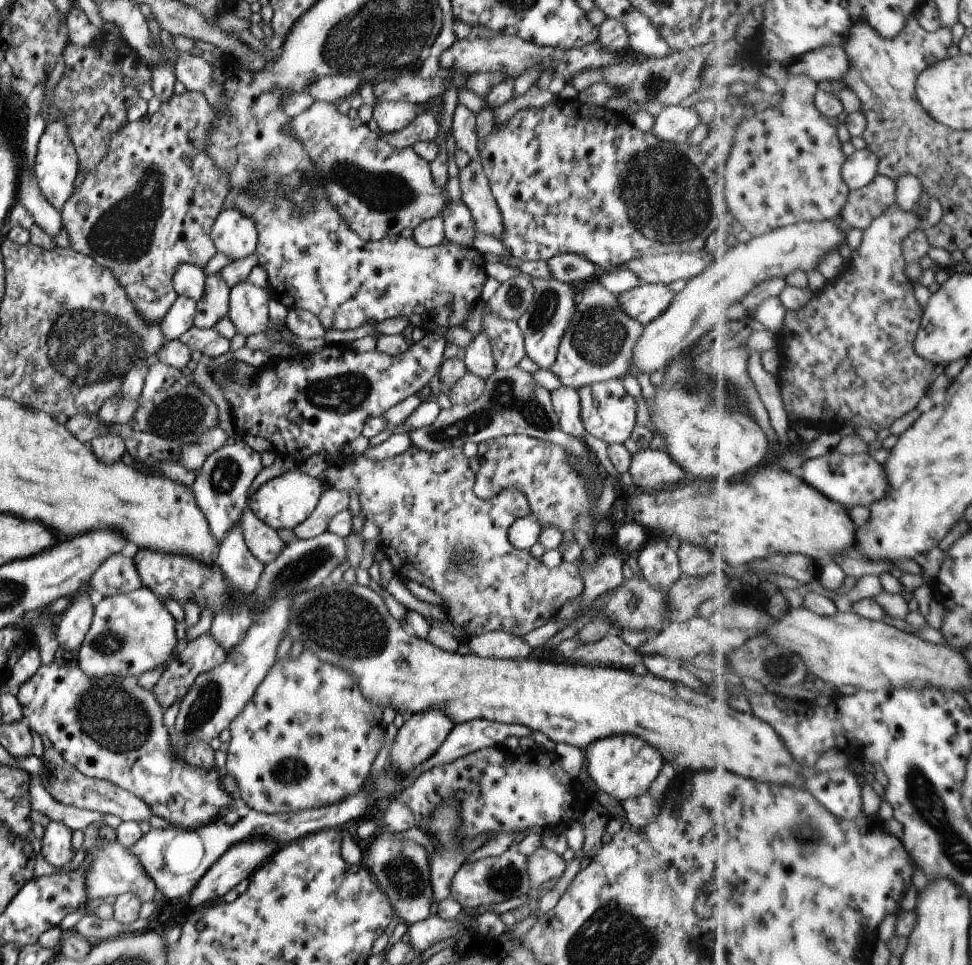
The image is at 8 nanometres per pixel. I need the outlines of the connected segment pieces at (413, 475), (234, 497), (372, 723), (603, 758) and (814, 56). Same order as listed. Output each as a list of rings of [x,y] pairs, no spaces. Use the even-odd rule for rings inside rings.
[[[411,446],[404,452],[396,457],[389,458],[388,460],[370,460],[363,455],[358,456],[350,461],[345,461],[340,464],[330,463],[330,467],[323,472],[320,477],[323,477],[321,484],[327,484],[331,488],[336,490],[356,490],[361,503],[361,514],[364,514],[366,521],[380,526],[380,542],[379,551],[390,560],[390,564],[394,566],[396,571],[395,576],[400,580],[414,581],[418,584],[426,586],[436,592],[442,600],[444,600],[445,611],[448,612],[452,624],[460,629],[464,630],[466,637],[478,636],[478,634],[485,634],[491,631],[507,631],[515,636],[524,636],[537,628],[544,626],[554,619],[554,614],[562,607],[564,602],[581,596],[584,591],[584,582],[578,568],[574,564],[562,561],[560,566],[555,568],[547,568],[540,560],[540,555],[531,552],[531,550],[518,550],[512,546],[512,542],[508,540],[508,530],[510,526],[524,516],[529,516],[530,504],[526,499],[526,496],[516,490],[516,488],[510,488],[510,490],[502,490],[498,492],[498,496],[490,498],[490,500],[482,500],[478,494],[474,494],[474,482],[476,482],[476,474],[469,466],[469,460],[463,454],[464,448],[449,447],[444,448],[437,452],[427,452]]]
[[[241,438],[238,442],[229,446],[224,445],[206,458],[204,466],[197,473],[196,481],[192,484],[192,492],[196,496],[198,508],[206,516],[206,522],[210,526],[212,536],[222,543],[226,534],[240,522],[246,508],[246,496],[248,489],[260,471],[262,466],[261,454],[252,450]]]
[[[302,650],[300,655],[296,658],[286,656],[276,661],[274,666],[270,668],[268,675],[254,694],[254,697],[246,707],[232,722],[229,728],[231,732],[231,740],[228,746],[225,773],[232,776],[238,782],[238,796],[250,807],[250,809],[257,812],[264,812],[266,814],[299,812],[300,810],[309,810],[310,808],[321,808],[328,804],[336,804],[346,796],[352,796],[360,790],[360,786],[369,778],[374,760],[380,752],[380,748],[386,744],[386,726],[383,721],[384,707],[374,702],[368,702],[368,698],[362,696],[364,692],[360,690],[360,686],[354,682],[354,678],[350,676],[348,670],[322,662],[316,654],[312,654],[310,650]]]
[[[632,734],[598,738],[584,748],[583,754],[588,764],[587,772],[594,786],[620,802],[646,795],[650,784],[665,764],[654,746]]]
[[[824,46],[811,52],[788,66],[789,72],[800,76],[806,74],[816,82],[841,82],[852,70],[852,62],[848,52],[842,46]]]

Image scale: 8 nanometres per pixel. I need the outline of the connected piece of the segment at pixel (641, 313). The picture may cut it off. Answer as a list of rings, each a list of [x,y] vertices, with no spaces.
[[[642,283],[629,292],[618,295],[618,304],[627,316],[646,326],[667,310],[674,302],[674,296],[676,292],[669,289],[668,284]]]

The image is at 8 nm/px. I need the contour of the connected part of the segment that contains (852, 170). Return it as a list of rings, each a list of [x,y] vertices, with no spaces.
[[[868,148],[849,156],[842,174],[851,190],[860,190],[873,184],[880,175],[880,162],[879,155]]]

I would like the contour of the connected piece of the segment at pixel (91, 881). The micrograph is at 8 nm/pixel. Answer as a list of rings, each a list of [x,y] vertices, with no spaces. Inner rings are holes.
[[[93,824],[85,828],[83,832],[84,844],[82,844],[82,849],[86,852],[86,856],[90,856],[90,866],[84,872],[84,886],[86,886],[88,902],[109,896],[118,897],[126,892],[136,894],[142,903],[154,899],[157,890],[154,880],[148,877],[148,872],[140,866],[138,858],[130,852],[130,848],[122,846],[117,839],[114,842],[102,842],[100,828],[94,827]],[[100,842],[102,842],[102,848],[98,848]]]

